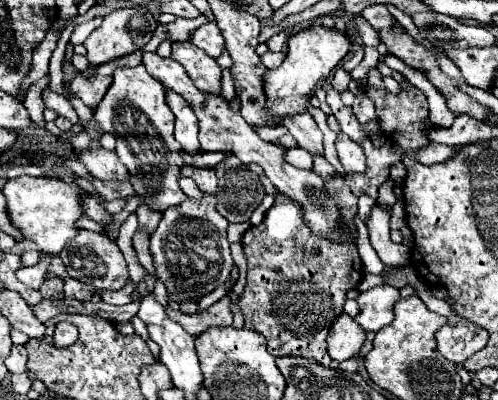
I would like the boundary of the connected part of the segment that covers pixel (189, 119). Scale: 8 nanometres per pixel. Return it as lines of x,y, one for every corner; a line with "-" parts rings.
165,88
165,98
167,98
169,108
177,116
177,122
175,122
175,138
177,138
177,142
189,154
195,154
197,148
199,148
199,140
197,140
197,116
191,112
189,104
185,104
185,100
181,100
181,96
177,92

